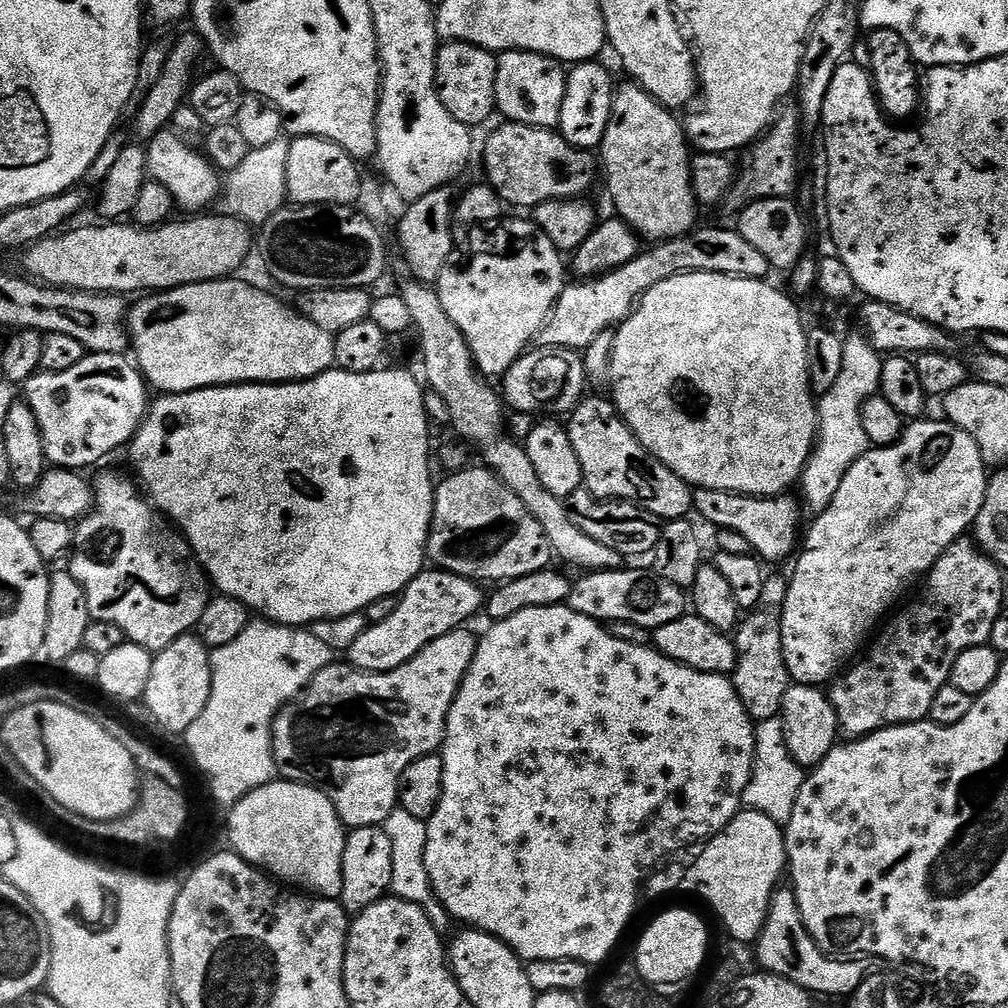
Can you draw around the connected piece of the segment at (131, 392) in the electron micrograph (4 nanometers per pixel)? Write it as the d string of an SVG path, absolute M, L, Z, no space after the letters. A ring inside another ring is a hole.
M88 352L82 358L82 362L78 362L78 366L70 366L70 370L62 370L61 372L46 372L39 371L29 380L24 381L22 391L24 391L23 399L30 406L30 410L34 410L34 418L38 418L38 426L42 430L42 446L44 447L44 458L49 465L58 468L70 468L73 470L85 470L91 464L96 464L99 460L107 458L111 452L116 452L131 444L136 436L136 432L140 428L140 424L148 414L148 406L150 403L149 385L146 383L143 376L140 374L140 369L131 359L127 360L127 355L124 354L106 354L105 352Z

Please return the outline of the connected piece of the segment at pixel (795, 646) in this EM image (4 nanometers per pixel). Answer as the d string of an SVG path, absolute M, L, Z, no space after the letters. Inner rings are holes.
M920 418L909 423L901 432L900 439L890 446L885 448L873 447L866 454L862 454L862 458L858 458L858 462L854 462L854 466L850 466L850 470L846 470L846 478L842 478L842 486L838 486L838 494L834 494L834 502L830 502L830 506L826 506L826 510L813 519L816 521L809 528L807 525L802 547L795 557L795 560L797 559L796 569L790 572L788 593L782 607L779 609L780 625L782 626L782 650L786 658L789 677L795 683L820 686L823 685L823 680L825 682L831 681L865 647L866 639L864 640L864 635L868 631L871 633L877 627L876 619L879 616L881 618L887 617L905 599L904 591L912 583L915 585L921 577L927 574L934 566L934 562L938 562L938 558L942 558L942 554L946 554L946 550L950 545L967 533L964 532L967 528L969 531L975 525L978 510L982 510L982 502L986 498L989 469L985 465L974 438L970 438L970 434L966 434L966 430L948 423L947 419L944 418L939 418L940 420L928 419Z

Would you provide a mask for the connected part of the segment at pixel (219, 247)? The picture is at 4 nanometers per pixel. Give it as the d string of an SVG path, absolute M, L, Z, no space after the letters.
M208 215L177 219L159 228L141 228L132 222L100 222L97 228L53 234L23 253L23 271L53 288L109 294L144 294L149 290L222 280L231 277L235 273L232 271L247 258L248 251L251 248L253 251L254 236L248 233L249 225L235 216Z

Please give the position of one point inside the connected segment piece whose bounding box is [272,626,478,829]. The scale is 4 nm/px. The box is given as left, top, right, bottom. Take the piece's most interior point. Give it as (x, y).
(349, 734)

